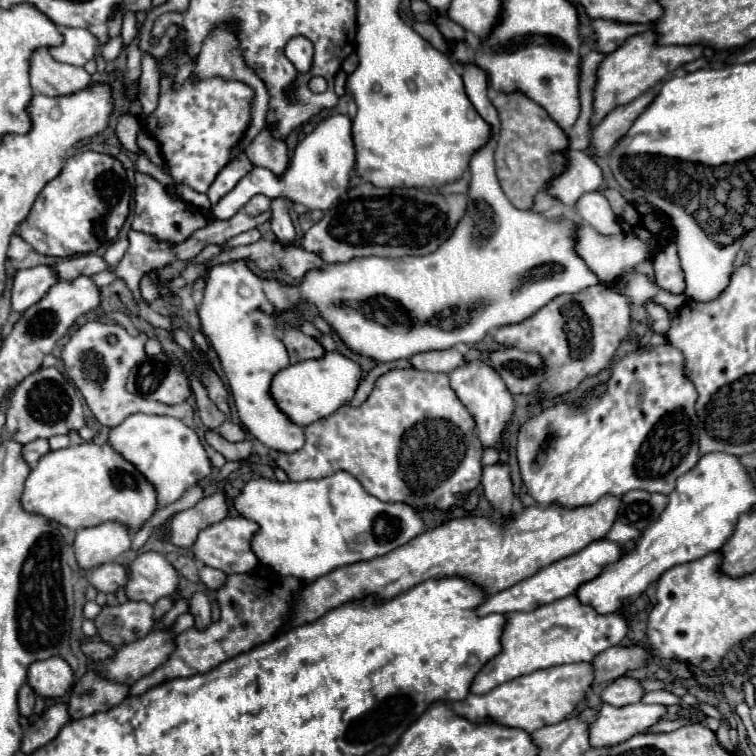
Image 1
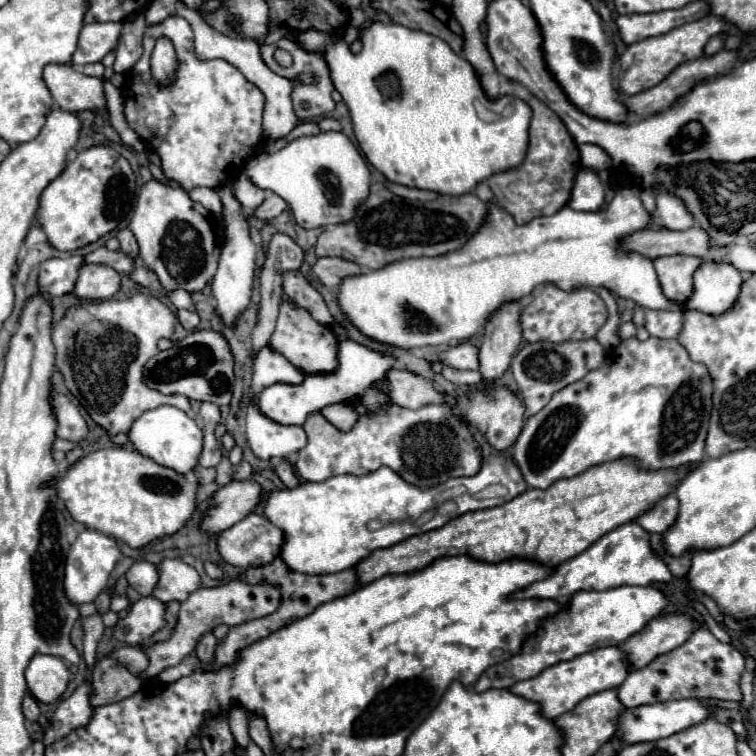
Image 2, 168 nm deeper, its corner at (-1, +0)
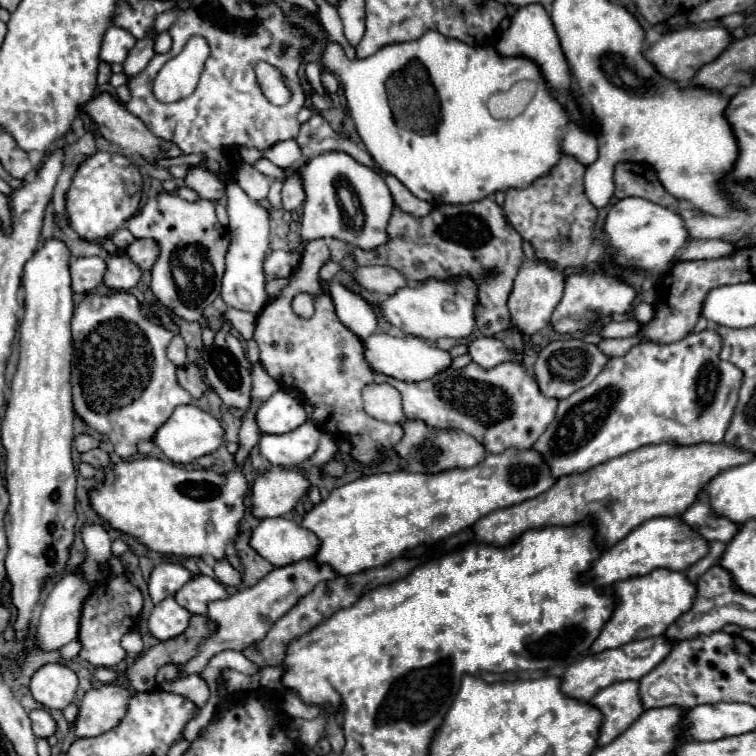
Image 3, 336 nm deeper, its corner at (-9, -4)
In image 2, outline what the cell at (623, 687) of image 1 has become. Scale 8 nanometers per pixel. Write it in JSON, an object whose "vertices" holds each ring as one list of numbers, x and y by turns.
{"vertices":[[699,628,693,636,679,648,657,656,651,664,641,670,627,674,625,682,617,688,619,702,627,708,641,704,655,704,681,698,721,698,721,700,741,700,739,678,745,670,743,654,731,644,719,642,707,628]]}

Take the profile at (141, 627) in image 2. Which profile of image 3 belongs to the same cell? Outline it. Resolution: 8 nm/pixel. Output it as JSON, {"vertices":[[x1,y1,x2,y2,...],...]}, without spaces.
{"vertices":[[169,598,153,608,149,618,149,632,159,640,169,640,183,634,189,626,189,620,191,612,179,606,175,598]]}

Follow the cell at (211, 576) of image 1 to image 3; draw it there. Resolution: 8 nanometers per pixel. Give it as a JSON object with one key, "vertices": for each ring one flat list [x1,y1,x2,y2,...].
{"vertices":[[217,562,213,568,215,568,217,578,219,578,225,586,239,586,239,584,241,584,241,574,239,574,229,562]]}

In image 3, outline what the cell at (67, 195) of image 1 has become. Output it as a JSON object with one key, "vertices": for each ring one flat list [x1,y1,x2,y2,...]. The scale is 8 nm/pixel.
{"vertices":[[95,152,77,168,67,192,69,226,83,240,109,238,139,210,141,190,143,178,137,166,127,156,115,152]]}

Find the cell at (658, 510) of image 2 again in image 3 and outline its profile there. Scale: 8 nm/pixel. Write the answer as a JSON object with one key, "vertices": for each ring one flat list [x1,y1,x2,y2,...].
{"vertices":[[699,500,695,502,685,514,683,520,697,530,701,536,705,536,707,540,721,540,721,542,729,542,737,530,741,528,741,524,731,522,725,516,717,516,707,500]]}

